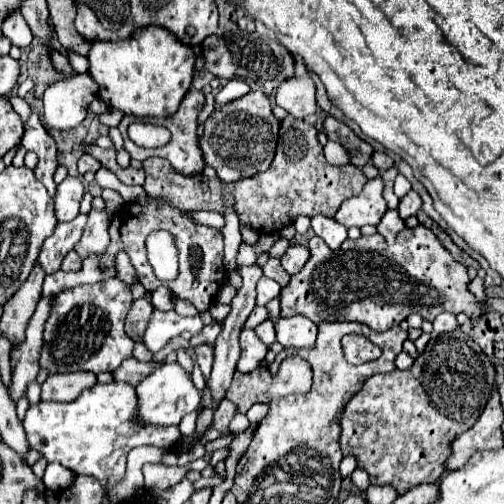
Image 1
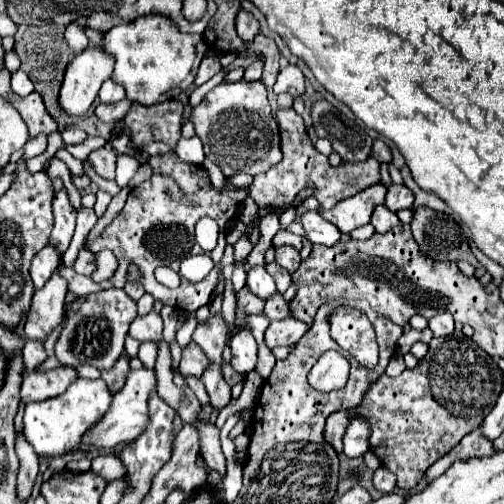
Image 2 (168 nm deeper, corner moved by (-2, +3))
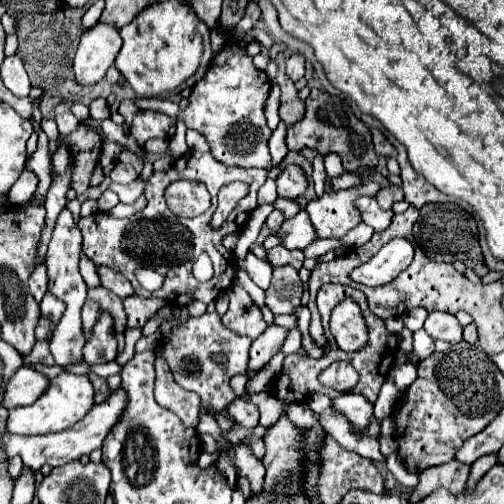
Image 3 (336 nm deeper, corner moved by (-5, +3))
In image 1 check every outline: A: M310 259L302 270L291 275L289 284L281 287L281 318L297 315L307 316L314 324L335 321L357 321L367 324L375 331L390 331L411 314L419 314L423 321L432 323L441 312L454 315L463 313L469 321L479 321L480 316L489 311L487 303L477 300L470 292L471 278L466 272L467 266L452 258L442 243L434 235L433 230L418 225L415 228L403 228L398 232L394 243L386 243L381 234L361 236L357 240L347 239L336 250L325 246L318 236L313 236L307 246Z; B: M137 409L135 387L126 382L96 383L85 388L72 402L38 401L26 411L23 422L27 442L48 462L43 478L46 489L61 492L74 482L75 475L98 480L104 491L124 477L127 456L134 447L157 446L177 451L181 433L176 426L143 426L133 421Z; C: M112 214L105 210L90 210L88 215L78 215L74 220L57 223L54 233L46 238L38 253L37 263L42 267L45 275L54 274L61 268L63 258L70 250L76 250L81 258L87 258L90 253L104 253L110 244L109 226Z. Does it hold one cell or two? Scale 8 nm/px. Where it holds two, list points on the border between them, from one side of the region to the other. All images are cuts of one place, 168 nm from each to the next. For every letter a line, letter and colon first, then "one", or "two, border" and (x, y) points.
A: one
B: two, border (49, 463), (59, 463), (69, 468), (75, 474)
C: two, border (88, 215), (83, 231), (74, 248)

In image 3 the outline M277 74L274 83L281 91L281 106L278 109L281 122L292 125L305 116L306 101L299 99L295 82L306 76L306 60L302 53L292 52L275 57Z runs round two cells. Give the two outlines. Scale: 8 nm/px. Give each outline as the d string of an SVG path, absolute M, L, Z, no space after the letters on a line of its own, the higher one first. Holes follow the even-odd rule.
M292 52L286 58L286 75L293 82L301 80L306 76L306 60L302 53Z
M279 53L275 57L277 63L277 74L274 83L279 85L281 91L281 106L278 109L281 122L292 125L299 122L305 116L306 101L299 99L295 82L286 75L286 54Z

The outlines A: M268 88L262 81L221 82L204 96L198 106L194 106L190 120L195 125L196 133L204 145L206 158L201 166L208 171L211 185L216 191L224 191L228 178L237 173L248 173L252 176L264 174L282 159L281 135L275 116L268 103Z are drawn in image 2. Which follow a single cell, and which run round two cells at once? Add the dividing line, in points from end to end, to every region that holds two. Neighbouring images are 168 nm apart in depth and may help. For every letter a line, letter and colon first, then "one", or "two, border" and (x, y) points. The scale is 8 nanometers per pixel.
A: two, border (206, 158), (209, 158), (227, 178)

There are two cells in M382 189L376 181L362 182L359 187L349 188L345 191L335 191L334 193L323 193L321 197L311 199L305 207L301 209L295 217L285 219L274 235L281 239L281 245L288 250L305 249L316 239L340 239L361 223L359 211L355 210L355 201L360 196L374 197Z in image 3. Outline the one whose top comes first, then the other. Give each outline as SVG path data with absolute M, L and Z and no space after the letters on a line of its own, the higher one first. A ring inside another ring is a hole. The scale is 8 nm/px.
M376 181L362 182L359 187L345 191L323 193L309 201L304 209L311 218L316 239L340 239L361 223L355 201L360 196L374 197L382 189Z
M303 209L295 217L285 219L274 235L281 239L281 245L288 250L303 250L316 240L311 218L308 218L308 214Z

